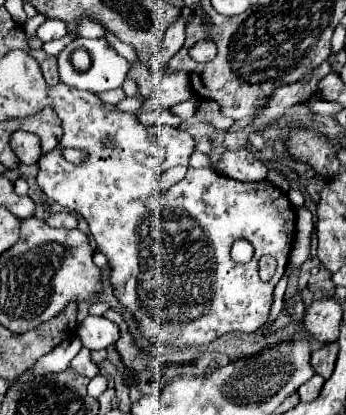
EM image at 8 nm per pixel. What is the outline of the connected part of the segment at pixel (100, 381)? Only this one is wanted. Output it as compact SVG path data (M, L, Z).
M98 374L96 378L90 380L90 384L88 384L88 394L92 394L94 398L98 398L106 388L108 388L108 380L106 380L106 376Z

